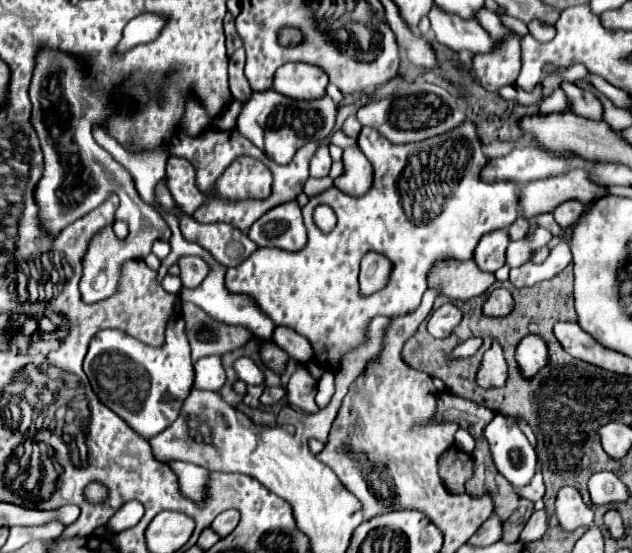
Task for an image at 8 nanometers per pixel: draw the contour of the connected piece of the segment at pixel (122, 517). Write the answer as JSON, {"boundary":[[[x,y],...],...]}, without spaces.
{"boundary":[[[129,501],[129,503],[125,503],[111,519],[109,519],[109,523],[107,523],[107,527],[111,527],[111,531],[115,531],[115,533],[119,533],[119,531],[123,531],[123,529],[129,529],[129,527],[133,527],[133,525],[137,525],[139,523],[139,519],[143,517],[143,505],[139,503],[139,501]]]}

